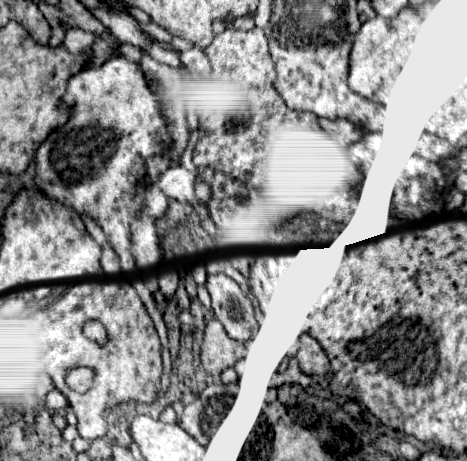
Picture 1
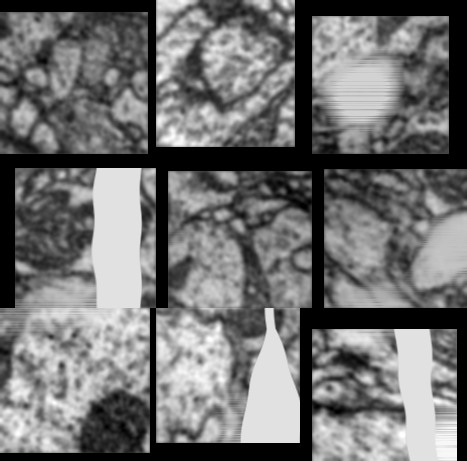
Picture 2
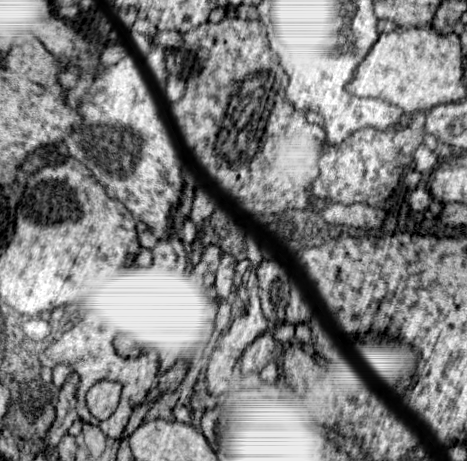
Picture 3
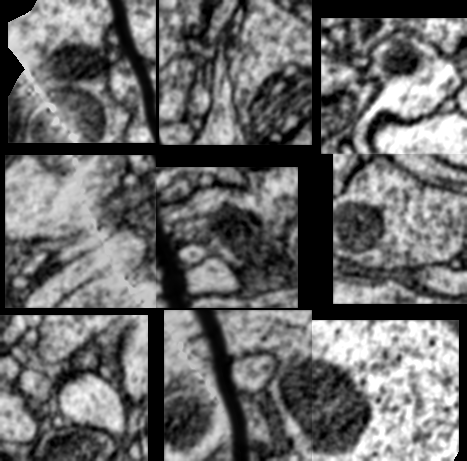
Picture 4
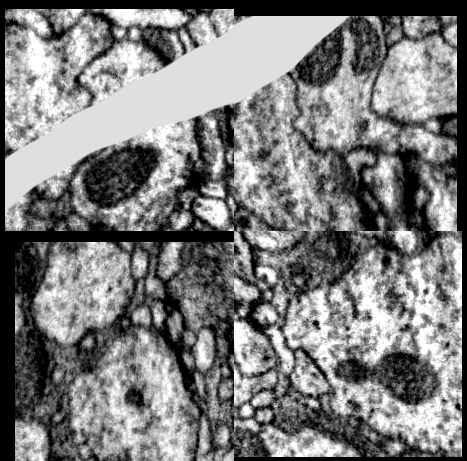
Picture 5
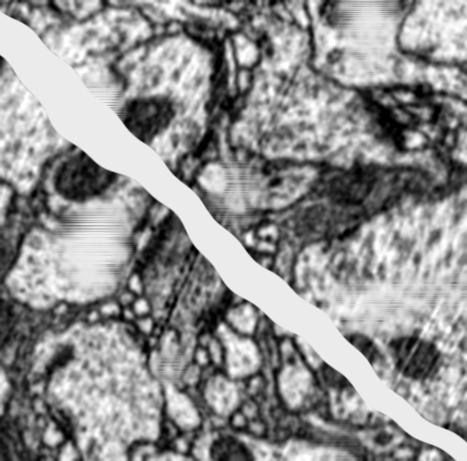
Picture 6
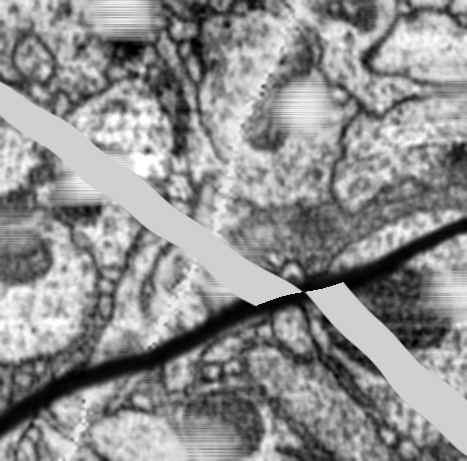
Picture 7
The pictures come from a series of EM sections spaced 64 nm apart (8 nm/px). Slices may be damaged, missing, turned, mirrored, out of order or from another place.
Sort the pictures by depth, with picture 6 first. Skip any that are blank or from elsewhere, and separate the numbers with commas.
6, 5, 1, 2, 3, 7, 4

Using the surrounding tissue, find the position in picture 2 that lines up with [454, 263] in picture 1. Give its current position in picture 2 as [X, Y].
[66, 357]

